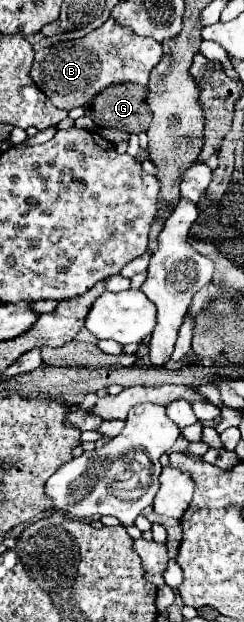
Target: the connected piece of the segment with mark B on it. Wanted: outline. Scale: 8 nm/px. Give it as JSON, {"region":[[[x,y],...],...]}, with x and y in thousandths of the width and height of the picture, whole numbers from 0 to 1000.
{"region":[[[447,27],[414,43],[381,47],[348,59],[168,76],[143,85],[127,124],[234,175],[291,178],[307,172],[340,172],[381,153],[414,150],[463,133],[537,130],[602,137],[611,117],[652,101],[660,85],[660,69],[619,59],[578,59]]]}

